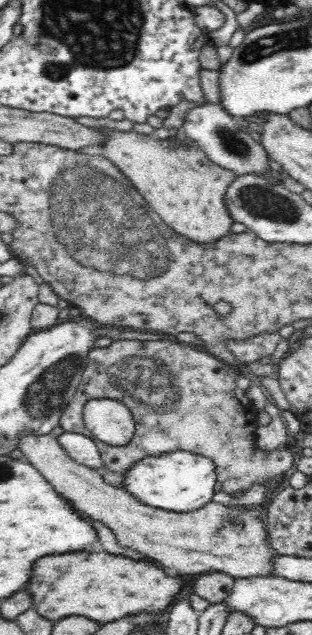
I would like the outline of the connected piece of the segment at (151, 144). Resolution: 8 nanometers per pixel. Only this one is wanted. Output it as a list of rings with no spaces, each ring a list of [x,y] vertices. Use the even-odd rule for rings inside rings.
[[[105,126],[93,127],[93,129],[103,135],[103,142],[99,142],[94,148],[81,151],[98,153],[111,161],[129,179],[131,185],[141,193],[141,196],[162,220],[183,238],[187,237],[195,242],[213,242],[230,232],[229,228],[234,222],[227,212],[223,196],[231,180],[235,180],[237,175],[231,170],[215,165],[199,147],[188,144],[191,139],[186,136],[182,139],[161,139],[134,130],[119,131]]]

